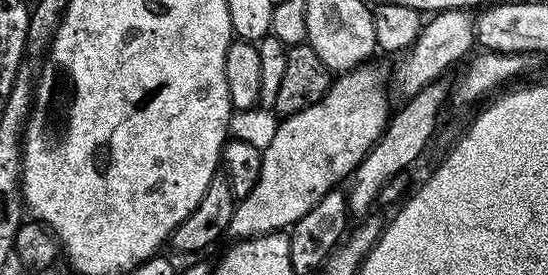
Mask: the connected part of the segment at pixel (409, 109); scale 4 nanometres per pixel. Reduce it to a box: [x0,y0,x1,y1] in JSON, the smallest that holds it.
[347,80,451,219]

